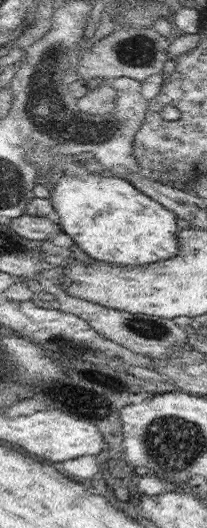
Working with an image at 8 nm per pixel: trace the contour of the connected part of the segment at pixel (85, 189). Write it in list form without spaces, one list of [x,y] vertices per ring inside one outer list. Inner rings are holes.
[[[80,165],[82,173],[77,176],[62,175],[58,183],[51,188],[51,203],[57,213],[60,230],[70,236],[72,243],[78,244],[90,258],[110,262],[116,266],[144,266],[154,264],[160,260],[168,260],[180,252],[177,216],[166,210],[160,202],[152,200],[150,196],[142,194],[132,186],[131,182],[116,176],[102,176],[91,172],[87,166]]]

